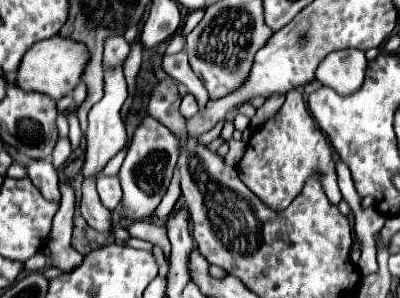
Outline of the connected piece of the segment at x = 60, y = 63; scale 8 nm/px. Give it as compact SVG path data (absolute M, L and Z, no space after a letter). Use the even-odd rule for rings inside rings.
M58 35L50 39L42 39L34 43L34 47L30 47L30 51L26 51L26 55L22 57L22 63L18 65L18 71L16 71L16 85L22 91L44 93L58 101L60 97L72 93L72 89L78 85L86 61L88 61L88 51L82 43L62 39Z

